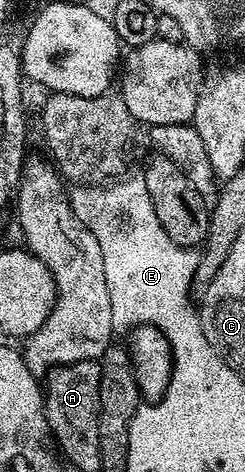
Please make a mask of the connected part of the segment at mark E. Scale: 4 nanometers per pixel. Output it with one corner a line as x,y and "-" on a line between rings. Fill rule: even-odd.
133,173
110,182
109,195
104,195
101,189
94,189
89,185
77,185
72,188
73,191
68,192
68,198
78,221
95,235
102,250
114,328
132,329
148,325
157,327
168,337
171,333
171,321
178,314
176,303
181,287
177,282
180,281
181,274
185,274
185,277
192,276
197,267
198,252
192,247
181,247
167,235
152,208
147,187
144,183
137,183
140,176

